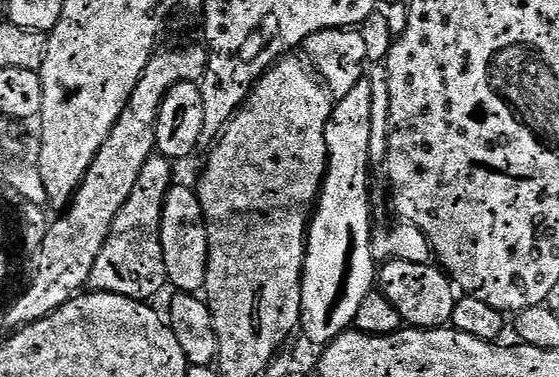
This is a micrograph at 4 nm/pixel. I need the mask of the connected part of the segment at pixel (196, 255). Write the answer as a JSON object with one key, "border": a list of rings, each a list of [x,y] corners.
{"border":[[[173,184],[168,189],[162,212],[162,256],[166,260],[168,281],[173,291],[182,294],[199,295],[208,285],[208,226],[204,223],[204,209],[200,203],[199,193],[188,186]]]}

